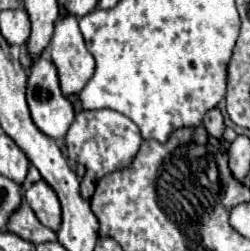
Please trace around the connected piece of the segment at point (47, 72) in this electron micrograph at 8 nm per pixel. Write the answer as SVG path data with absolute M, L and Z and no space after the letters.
M42 56L30 68L28 78L28 106L32 112L32 120L38 130L54 140L64 140L72 120L74 120L74 106L70 100L60 92L56 66L50 58Z

